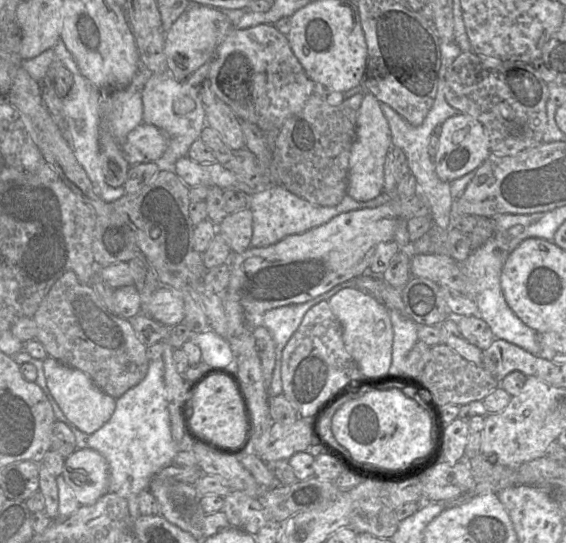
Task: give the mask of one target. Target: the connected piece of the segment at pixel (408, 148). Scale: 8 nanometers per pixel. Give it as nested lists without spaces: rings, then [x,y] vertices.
[[[441,41],[441,66],[439,70],[439,83],[436,97],[433,105],[427,114],[425,120],[420,126],[409,124],[401,115],[399,115],[392,107],[385,103],[381,103],[381,110],[385,115],[392,134],[392,144],[398,146],[405,153],[408,160],[410,172],[415,176],[417,184],[420,188],[420,195],[426,201],[430,210],[433,224],[442,230],[447,230],[449,225],[449,217],[453,198],[450,194],[450,183],[441,181],[434,167],[433,158],[429,154],[430,137],[437,127],[459,113],[455,108],[450,106],[445,99],[445,75],[452,62],[462,53],[459,46],[454,41]]]

